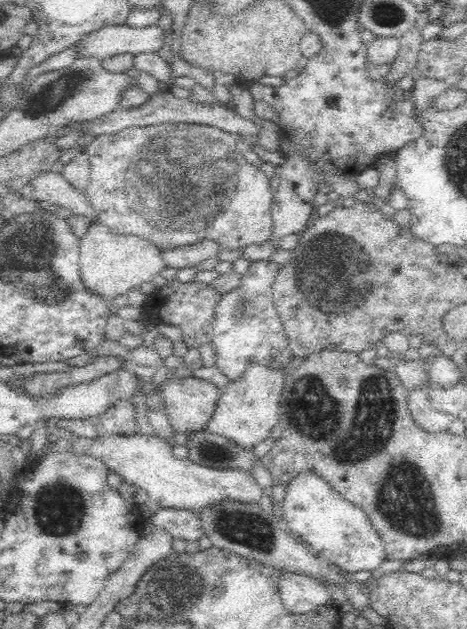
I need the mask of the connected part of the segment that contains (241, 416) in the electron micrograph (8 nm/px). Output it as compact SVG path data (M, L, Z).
M295 357L287 369L271 369L263 364L251 365L241 379L227 383L220 390L206 429L243 449L252 449L265 441L270 436L271 429L279 424L279 404L285 376L293 373L303 363L304 359Z

